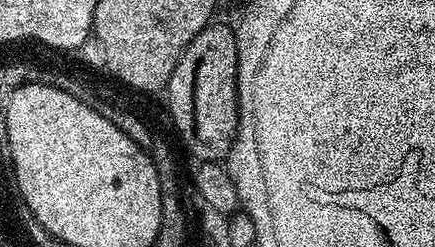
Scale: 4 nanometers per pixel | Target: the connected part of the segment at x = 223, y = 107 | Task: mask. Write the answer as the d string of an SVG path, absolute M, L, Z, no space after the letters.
M211 21L207 27L200 29L196 37L184 49L180 61L176 61L176 69L166 83L164 96L170 106L170 119L178 130L186 147L198 158L198 161L222 161L230 154L231 145L236 142L238 133L238 50L233 26Z

